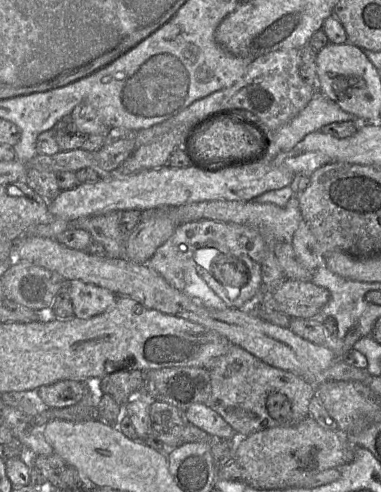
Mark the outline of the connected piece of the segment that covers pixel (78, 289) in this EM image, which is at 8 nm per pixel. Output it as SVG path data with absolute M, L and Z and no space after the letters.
M81 280L69 282L69 296L74 317L89 319L111 308L117 296L106 288Z

